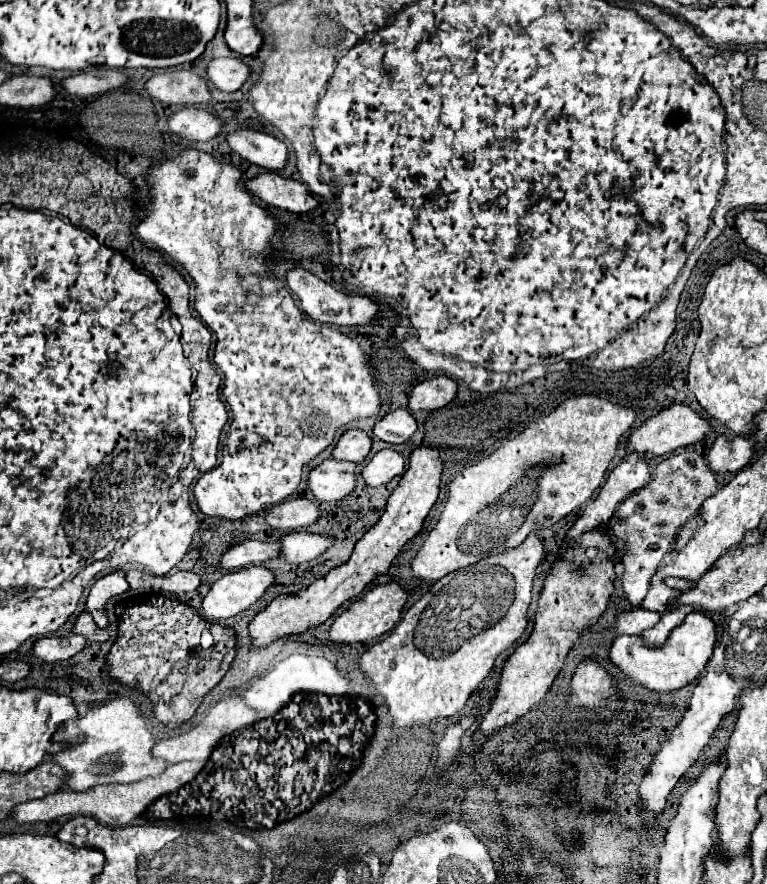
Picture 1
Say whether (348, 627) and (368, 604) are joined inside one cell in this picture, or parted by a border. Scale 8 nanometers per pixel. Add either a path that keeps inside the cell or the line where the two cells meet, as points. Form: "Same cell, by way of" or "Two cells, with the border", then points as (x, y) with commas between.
Same cell, by way of (360, 616)

